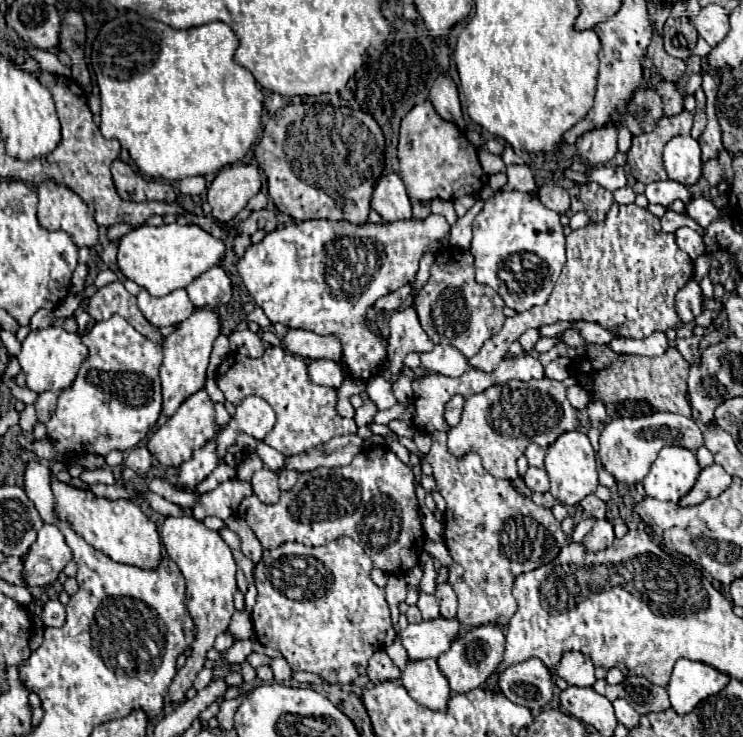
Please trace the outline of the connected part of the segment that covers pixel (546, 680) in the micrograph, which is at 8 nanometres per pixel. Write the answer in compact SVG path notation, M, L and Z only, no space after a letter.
M538 659L506 667L498 673L498 689L512 703L528 707L532 713L542 711L552 701L552 671Z

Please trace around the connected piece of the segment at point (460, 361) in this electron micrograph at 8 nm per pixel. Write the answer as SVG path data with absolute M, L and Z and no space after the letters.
M436 345L434 351L422 353L420 359L422 359L422 367L446 377L460 377L464 371L472 367L468 359L450 345Z

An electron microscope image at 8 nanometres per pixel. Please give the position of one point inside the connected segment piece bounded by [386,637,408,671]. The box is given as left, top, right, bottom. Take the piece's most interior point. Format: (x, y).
(396, 652)

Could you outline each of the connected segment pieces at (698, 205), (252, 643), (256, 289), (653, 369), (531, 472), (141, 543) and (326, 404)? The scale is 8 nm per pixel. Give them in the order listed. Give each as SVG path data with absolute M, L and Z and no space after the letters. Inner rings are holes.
M704 197L692 199L692 201L686 205L686 213L688 213L696 223L700 223L702 227L708 227L712 221L716 221L718 217L724 215L724 211L716 209L716 207L712 205L712 201L710 201L710 199L704 199Z
M256 639L236 641L228 651L219 652L212 648L206 655L206 659L215 661L220 657L230 664L241 664L252 652L262 653L270 658L282 658L282 654L270 647L262 645Z
M431 214L424 221L410 219L386 225L366 223L356 229L346 221L312 219L276 229L260 243L252 243L238 259L236 271L256 305L272 323L282 323L294 329L308 329L320 335L334 333L342 337L344 371L352 377L370 379L378 373L386 357L386 339L378 339L362 325L366 319L366 309L372 307L374 301L382 295L412 283L422 253L436 253L438 249L446 247L448 231L450 225L446 219L436 214ZM354 239L358 239L360 249L356 247ZM344 241L354 245L352 253L350 249L346 251ZM328 243L332 243L332 253L336 251L336 243L340 243L340 249L332 255L330 265L326 253Z
M566 331L562 341L570 347L582 345L586 351L592 353L592 359L586 357L572 367L572 375L582 387L590 393L590 399L600 399L606 405L608 403L622 403L628 399L636 401L648 401L654 409L658 411L670 411L670 413L680 413L690 417L692 409L686 401L686 377L690 371L690 365L682 359L676 347L668 347L662 355L658 357L640 357L640 355L618 355L618 353L606 353L606 345L586 345L582 337L576 331Z
M528 467L528 471L524 473L524 483L532 489L532 491L548 491L548 477L546 477L546 471L544 469L538 469L538 467Z
M52 481L52 491L58 505L58 515L72 523L74 531L80 533L94 549L106 553L110 559L118 563L128 563L140 569L158 569L162 561L162 543L156 531L156 525L128 499L102 499L96 497L92 491L74 489L66 483Z
M268 347L260 359L230 353L218 367L216 383L234 407L238 407L250 395L258 395L270 403L270 407L276 411L276 429L266 435L264 443L288 457L310 453L318 445L324 445L338 435L356 433L354 419L344 419L334 411L336 389L312 383L306 361L284 347Z

